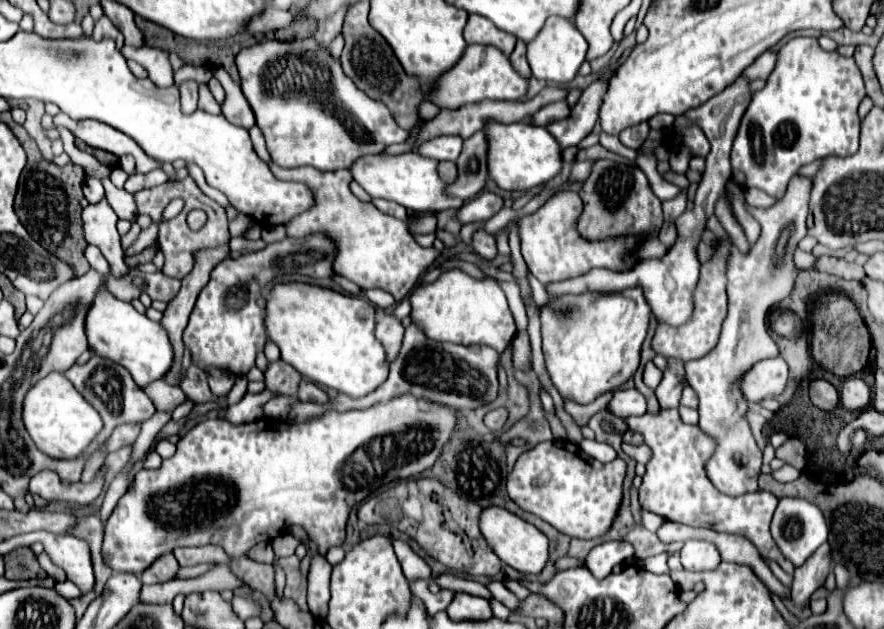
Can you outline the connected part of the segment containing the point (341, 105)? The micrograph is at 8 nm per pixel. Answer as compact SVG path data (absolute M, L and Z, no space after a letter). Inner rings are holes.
M313 36L309 38L295 38L295 40L265 40L255 46L243 48L235 56L239 74L241 74L241 90L251 104L255 112L255 124L265 136L267 150L271 154L271 160L283 168L299 168L299 166L313 166L317 170L339 170L339 168L349 168L359 156L367 154L379 154L383 152L389 144L399 144L405 142L409 132L399 128L397 122L393 120L389 108L385 104L365 96L341 70L339 60L335 60L329 52L329 48L321 48ZM283 78L293 84L293 90L281 96L271 96L267 88L271 84L283 84Z

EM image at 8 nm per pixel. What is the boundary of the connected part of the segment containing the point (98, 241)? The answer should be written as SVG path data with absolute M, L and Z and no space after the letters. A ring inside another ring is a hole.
M103 198L97 204L87 204L83 208L81 218L87 244L93 244L103 252L111 266L113 276L125 276L125 272L129 272L129 266L123 260L125 254L121 250L121 238L115 228L119 218L115 210L109 206L107 198Z

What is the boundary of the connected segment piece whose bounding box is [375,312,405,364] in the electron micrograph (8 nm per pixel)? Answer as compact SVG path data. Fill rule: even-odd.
M385 314L375 328L375 336L377 340L383 344L385 354L387 354L387 364L391 364L397 358L397 352L401 350L401 340L403 340L403 332L405 328L401 326L401 322L397 318L393 318L393 314Z

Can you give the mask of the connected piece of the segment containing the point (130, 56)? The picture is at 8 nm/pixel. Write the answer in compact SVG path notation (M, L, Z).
M125 46L123 56L127 60L139 62L147 70L147 78L151 78L157 86L173 86L173 68L169 64L169 52L159 48L131 48Z

